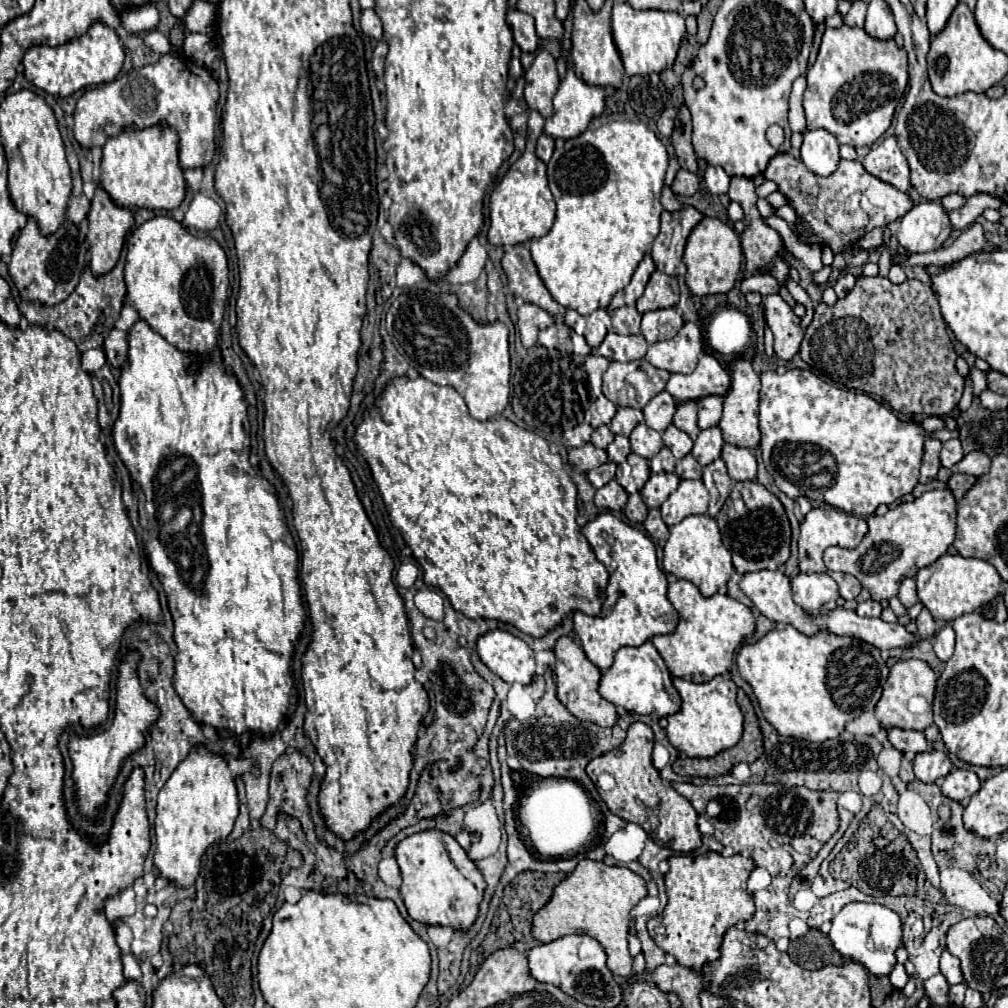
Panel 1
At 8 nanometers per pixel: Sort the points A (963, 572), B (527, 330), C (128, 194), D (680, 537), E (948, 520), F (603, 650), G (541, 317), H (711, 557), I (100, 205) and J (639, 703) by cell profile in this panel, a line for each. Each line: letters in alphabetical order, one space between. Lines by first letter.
A
B G
C
D H
E
F
I
J

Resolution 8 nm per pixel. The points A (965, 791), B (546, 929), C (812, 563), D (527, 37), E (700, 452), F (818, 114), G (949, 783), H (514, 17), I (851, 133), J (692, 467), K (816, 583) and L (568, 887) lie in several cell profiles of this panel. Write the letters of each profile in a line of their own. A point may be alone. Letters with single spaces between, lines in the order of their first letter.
A G
B L
C
D H
E
F I
J
K

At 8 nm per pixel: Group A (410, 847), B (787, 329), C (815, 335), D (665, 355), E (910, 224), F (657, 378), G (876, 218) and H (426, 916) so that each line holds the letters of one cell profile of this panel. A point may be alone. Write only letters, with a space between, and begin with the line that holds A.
A H
B
C
D
E
F
G

